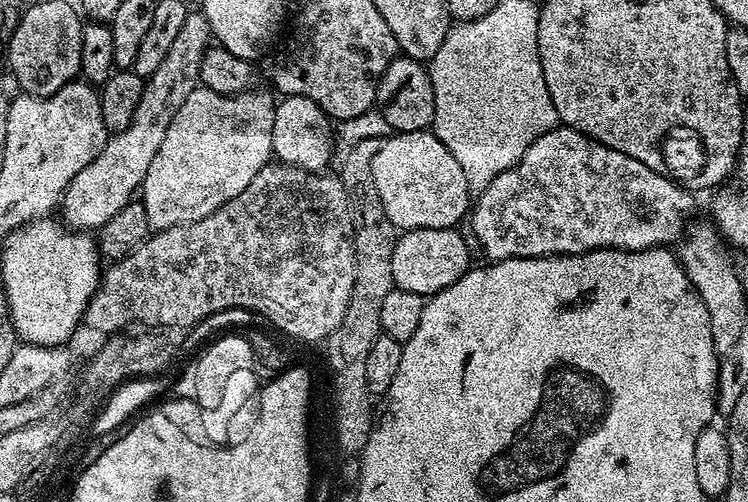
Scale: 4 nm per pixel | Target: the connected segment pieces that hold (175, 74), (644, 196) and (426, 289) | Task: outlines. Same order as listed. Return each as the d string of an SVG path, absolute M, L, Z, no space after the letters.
M189 11L186 23L160 63L158 70L147 77L142 99L138 102L138 110L134 110L134 118L126 129L113 133L104 144L103 149L83 168L70 182L70 186L61 197L60 208L64 210L63 221L74 230L98 230L131 203L160 148L170 122L174 122L174 114L192 91L200 84L200 67L204 52L213 43L212 27L203 11Z
M557 126L550 129L542 138L538 138L528 147L526 154L510 170L498 174L475 197L470 208L470 221L472 220L472 232L480 243L482 251L488 255L489 261L509 260L510 258L538 258L539 256L573 256L583 252L592 252L595 248L617 248L623 252L641 252L647 248L658 248L661 246L672 246L683 237L686 231L686 221L692 212L693 193L682 187L667 176L650 170L650 166L642 166L638 158L630 158L626 154L618 154L618 150L610 150L610 146L602 146L597 140L591 140L581 132L572 128Z
M413 228L410 234L397 235L392 259L392 282L402 290L427 297L454 286L470 267L468 244L456 228Z

